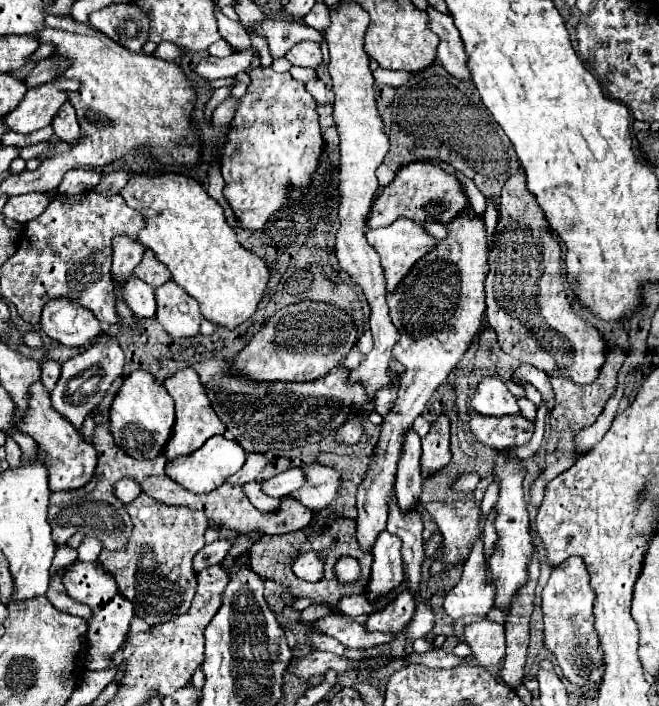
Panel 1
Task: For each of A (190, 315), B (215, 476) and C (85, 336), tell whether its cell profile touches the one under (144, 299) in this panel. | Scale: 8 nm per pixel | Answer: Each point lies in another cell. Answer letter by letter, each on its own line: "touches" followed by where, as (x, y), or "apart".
A: touches (155, 302)
B: apart
C: apart

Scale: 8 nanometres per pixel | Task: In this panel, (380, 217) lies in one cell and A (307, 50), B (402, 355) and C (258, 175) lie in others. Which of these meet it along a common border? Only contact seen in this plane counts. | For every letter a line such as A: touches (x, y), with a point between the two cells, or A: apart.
A: apart
B: touches (458, 216)
C: apart

